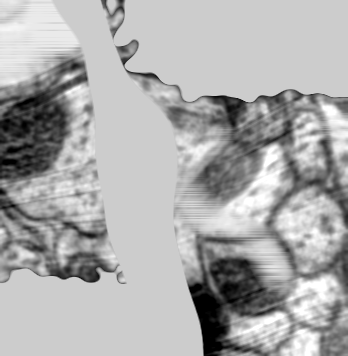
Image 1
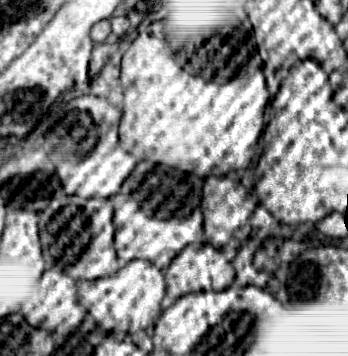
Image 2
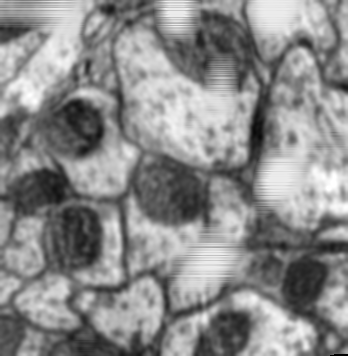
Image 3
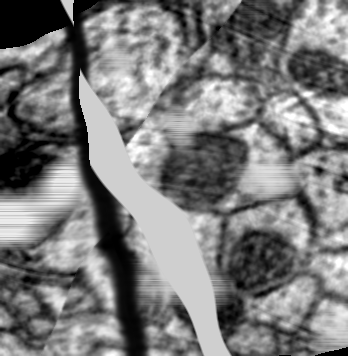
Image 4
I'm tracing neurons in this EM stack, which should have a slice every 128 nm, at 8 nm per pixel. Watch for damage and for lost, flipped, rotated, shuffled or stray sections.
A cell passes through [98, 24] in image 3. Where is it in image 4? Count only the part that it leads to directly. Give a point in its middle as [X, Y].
[39, 325]

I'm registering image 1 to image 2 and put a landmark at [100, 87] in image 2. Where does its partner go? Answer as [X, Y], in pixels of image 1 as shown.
[45, 240]

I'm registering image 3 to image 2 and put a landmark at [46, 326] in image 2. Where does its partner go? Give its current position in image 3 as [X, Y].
[41, 319]

